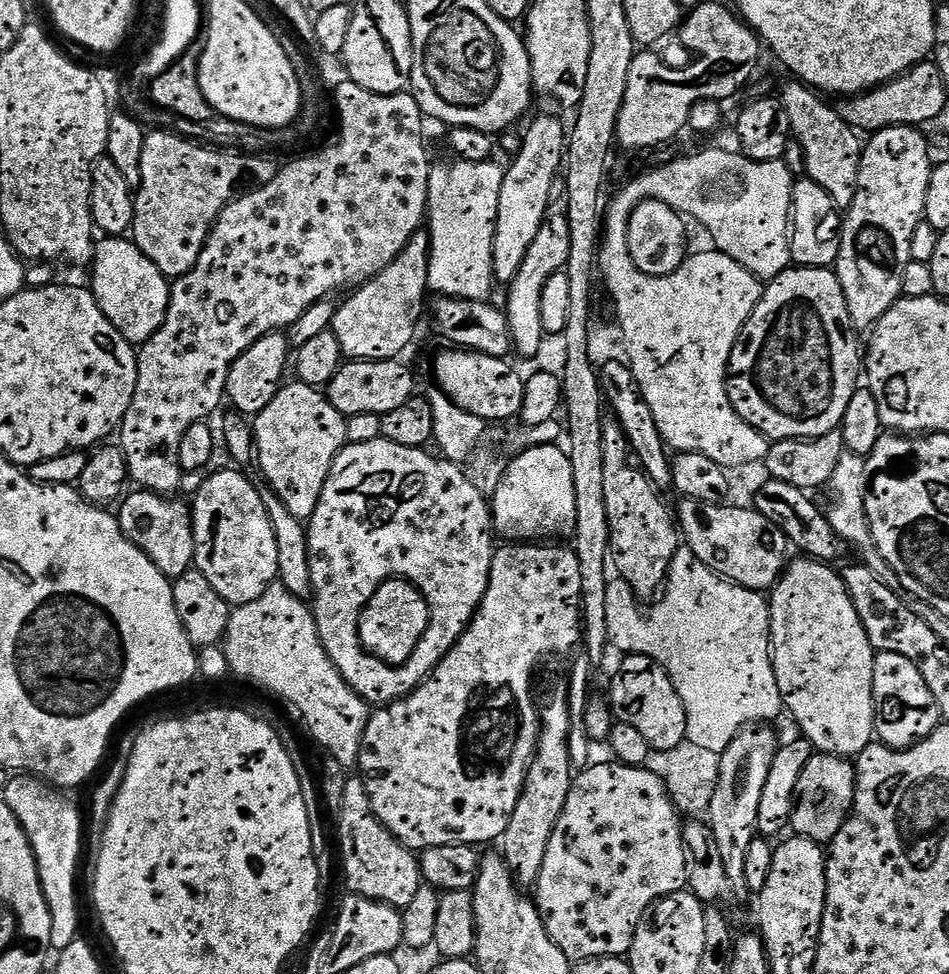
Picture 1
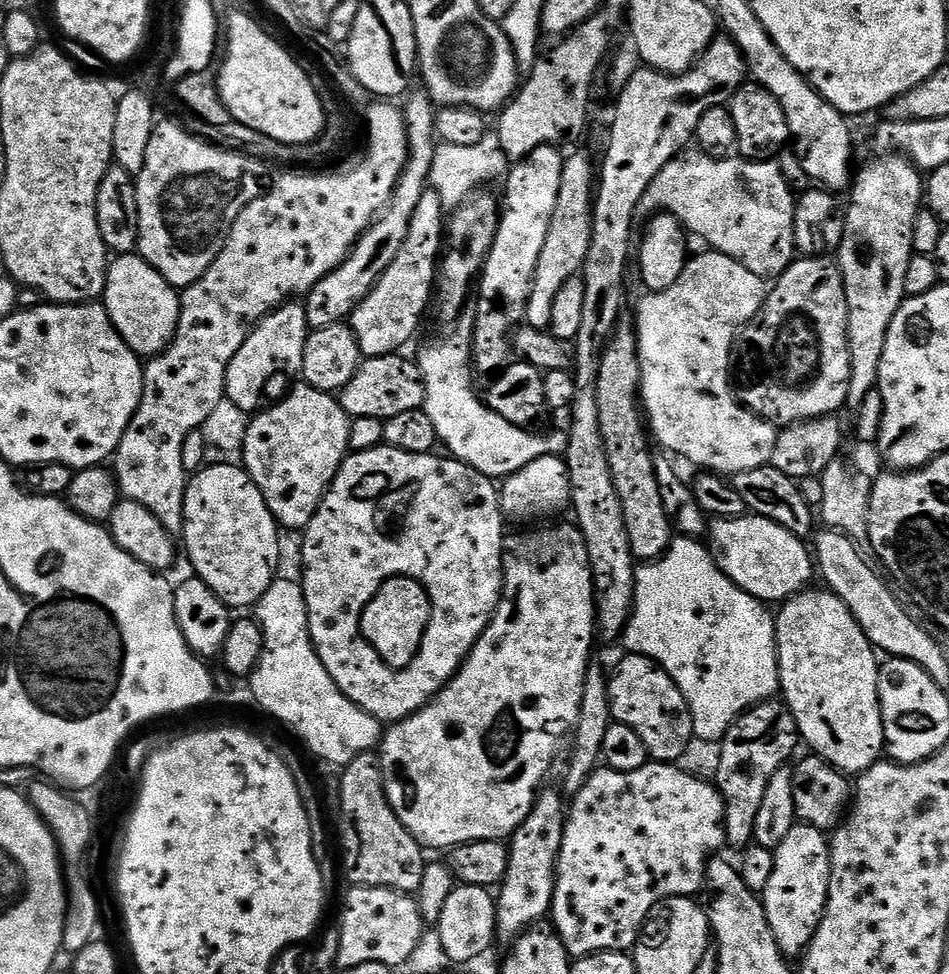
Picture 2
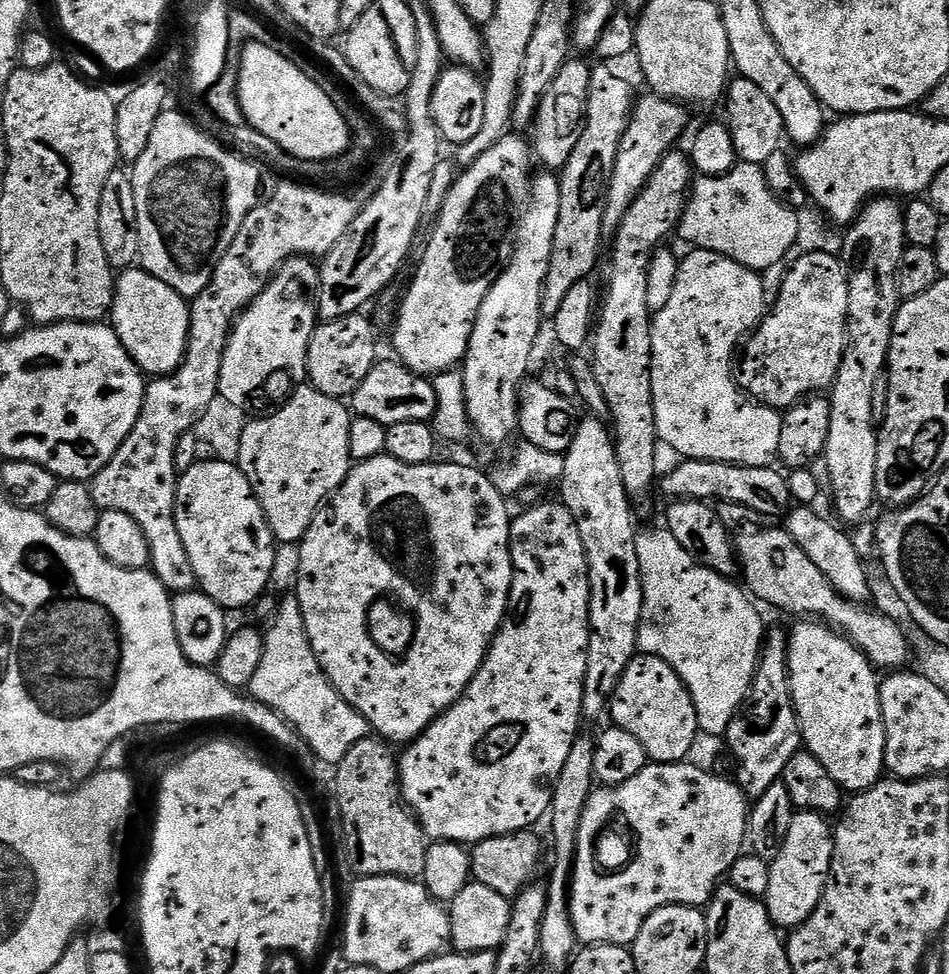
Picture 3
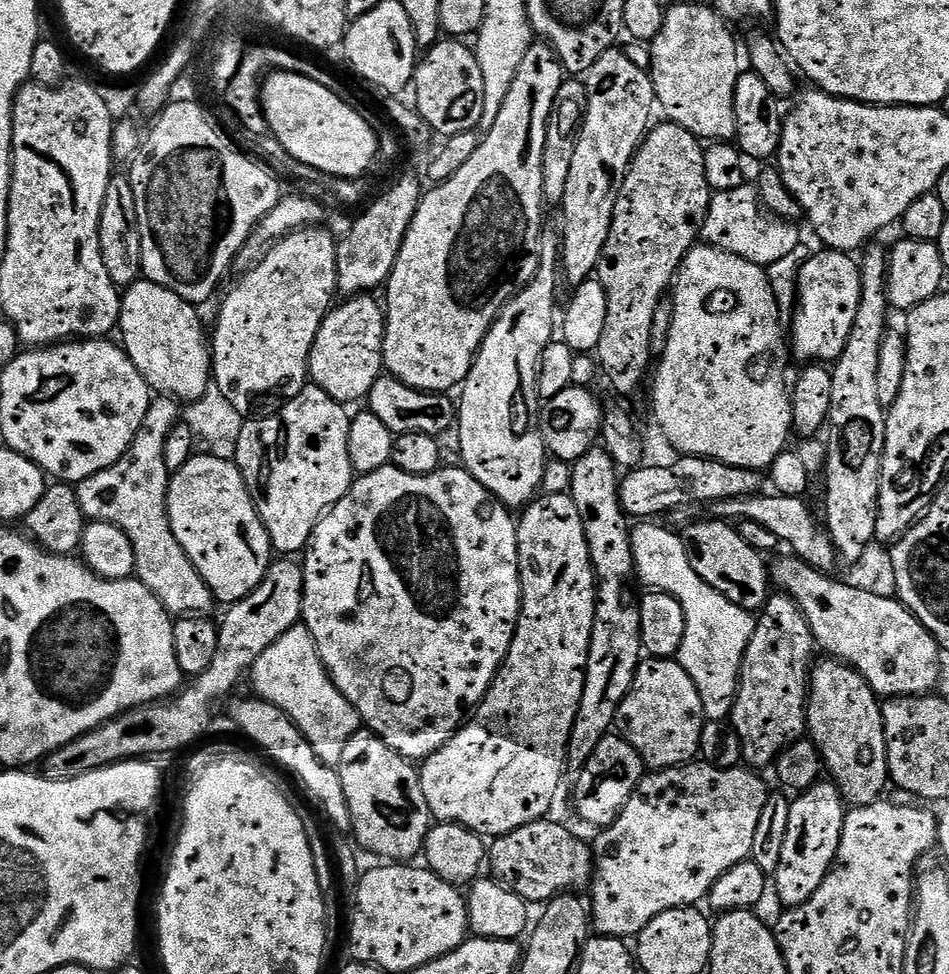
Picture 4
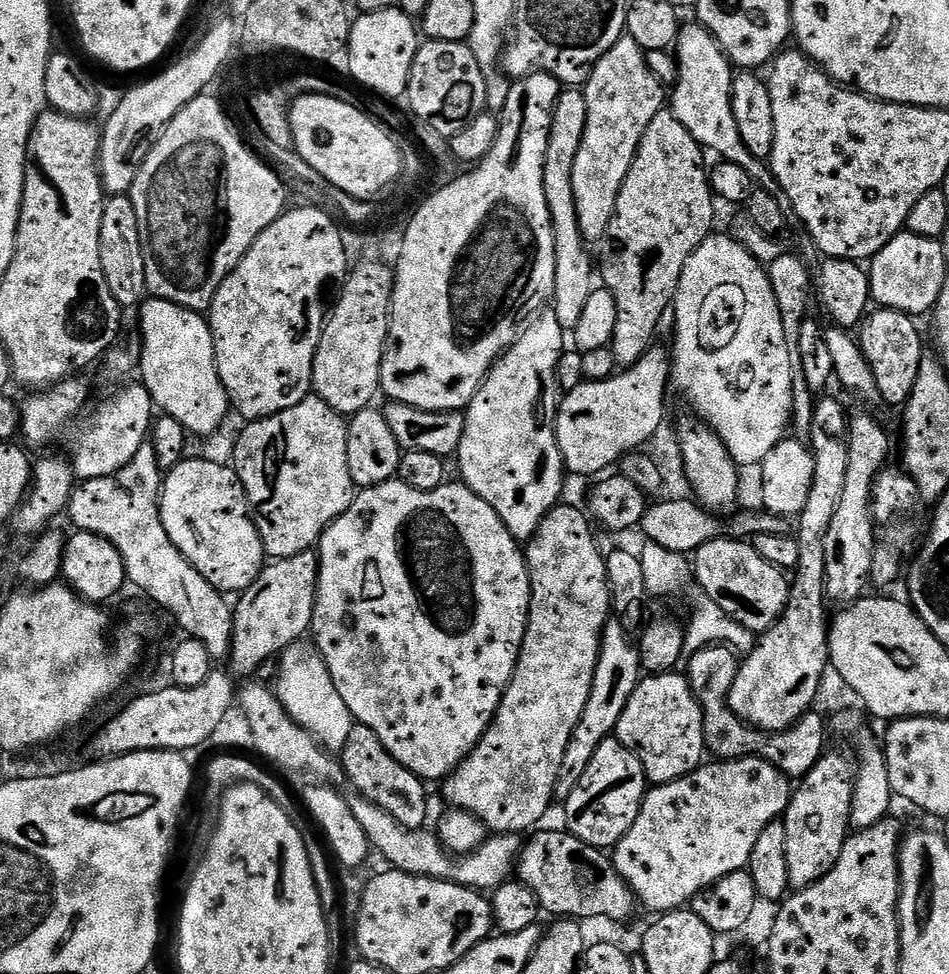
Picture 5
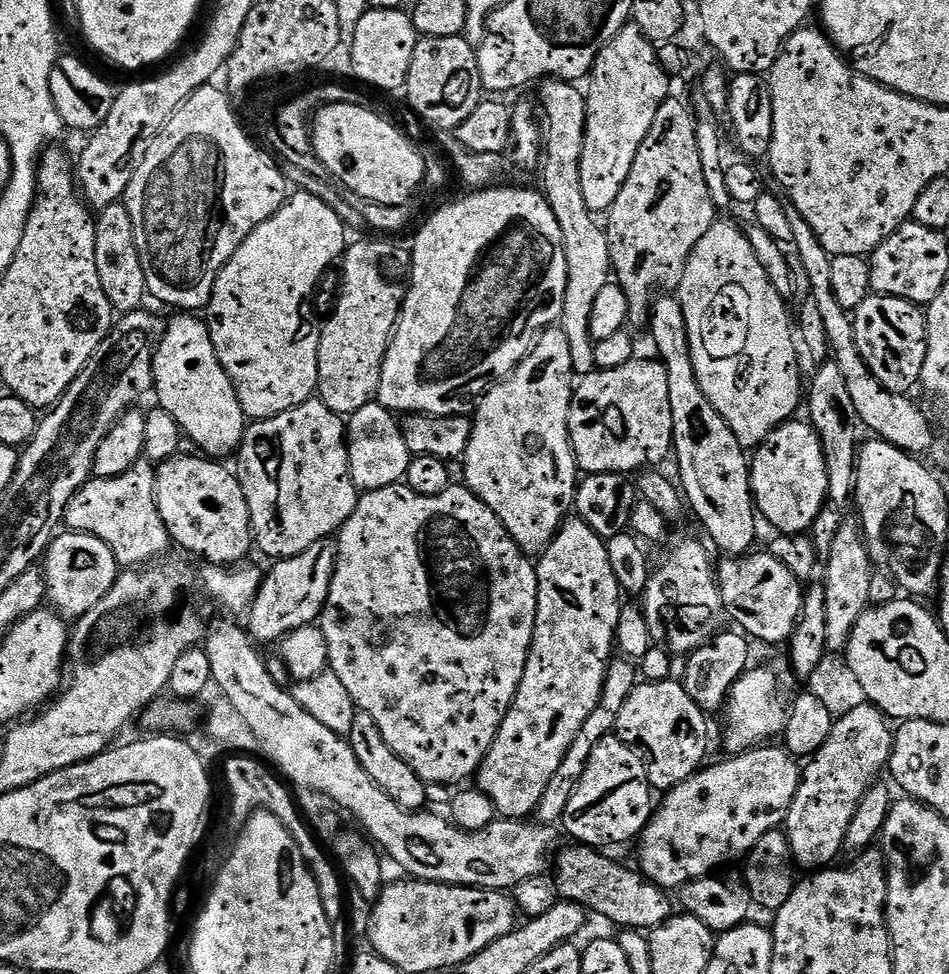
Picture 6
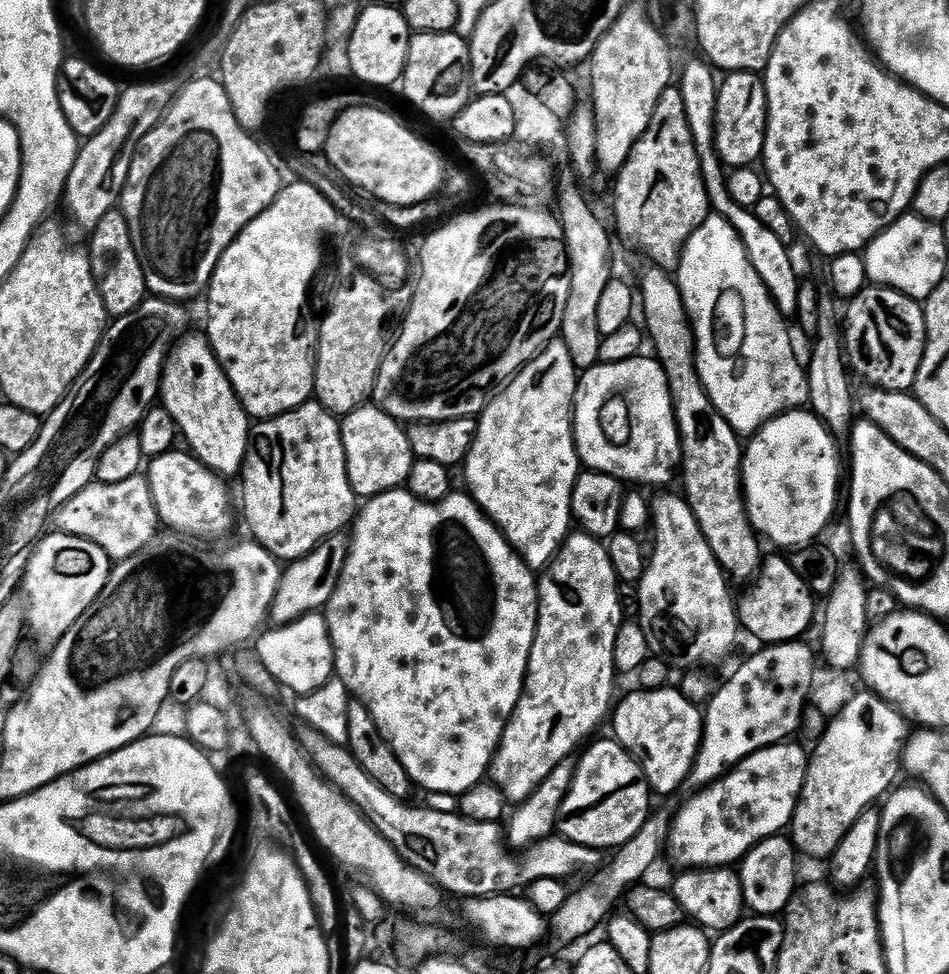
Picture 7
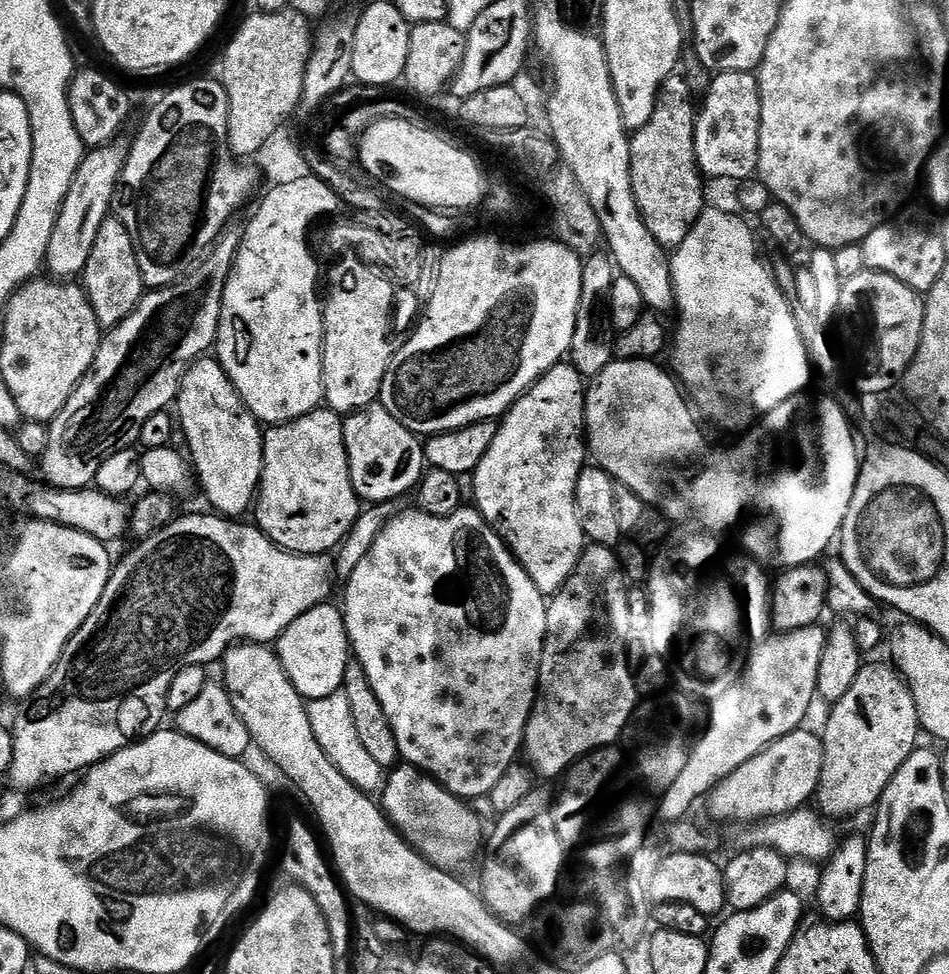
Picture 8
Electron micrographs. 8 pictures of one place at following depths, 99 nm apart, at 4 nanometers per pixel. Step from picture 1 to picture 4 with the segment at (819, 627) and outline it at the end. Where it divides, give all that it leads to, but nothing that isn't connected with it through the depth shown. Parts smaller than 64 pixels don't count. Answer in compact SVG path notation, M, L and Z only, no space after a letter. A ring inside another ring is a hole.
M824 658L824 661L813 667L808 690L808 726L807 735L816 743L820 759L824 762L831 783L840 791L840 799L852 808L861 808L875 804L885 795L884 787L889 787L888 751L884 737L884 713L881 701L874 689L868 685L866 678L856 669L842 660Z

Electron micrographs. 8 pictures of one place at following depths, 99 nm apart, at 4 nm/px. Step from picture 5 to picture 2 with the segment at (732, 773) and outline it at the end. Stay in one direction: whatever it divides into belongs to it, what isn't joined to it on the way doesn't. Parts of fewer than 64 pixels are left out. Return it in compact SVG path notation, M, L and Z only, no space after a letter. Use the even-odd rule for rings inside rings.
M649 762L643 764L638 770L629 772L619 772L607 766L597 767L586 782L586 786L582 786L582 790L571 797L570 807L566 812L562 850L556 867L556 885L554 886L554 898L550 913L551 927L564 943L564 949L567 950L569 957L572 958L589 956L595 952L622 952L635 949L636 940L640 937L640 930L648 921L652 907L655 904L661 904L670 896L695 897L703 889L704 871L709 860L717 855L721 851L720 847L723 849L725 844L724 799L721 798L715 783L691 776L690 773L682 771L672 762Z

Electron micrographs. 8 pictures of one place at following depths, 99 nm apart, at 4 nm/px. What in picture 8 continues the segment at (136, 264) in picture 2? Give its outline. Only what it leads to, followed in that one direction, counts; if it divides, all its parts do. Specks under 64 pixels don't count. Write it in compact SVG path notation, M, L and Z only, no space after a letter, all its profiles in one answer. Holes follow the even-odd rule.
M201 358L191 364L180 383L180 393L174 401L174 412L178 417L178 428L186 432L187 455L191 467L204 487L204 496L213 504L215 511L225 518L243 517L243 512L253 507L260 486L260 475L264 465L264 437L261 425L249 412L236 393L236 387L224 372L219 359Z

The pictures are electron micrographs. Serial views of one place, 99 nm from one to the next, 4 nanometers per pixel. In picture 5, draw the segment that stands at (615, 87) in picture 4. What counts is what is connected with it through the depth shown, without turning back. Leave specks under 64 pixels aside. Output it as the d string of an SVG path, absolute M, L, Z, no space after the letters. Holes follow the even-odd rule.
M625 34L618 42L614 42L614 46L610 46L610 50L606 50L602 59L592 65L592 73L588 75L582 91L586 98L588 117L586 130L582 134L582 146L578 146L578 158L574 158L574 206L578 210L578 226L585 241L600 242L608 233L610 218L614 218L618 190L622 190L622 182L634 162L642 134L646 134L646 126L650 126L654 114L665 107L666 88L658 82L658 78L654 78L646 52L634 38Z

